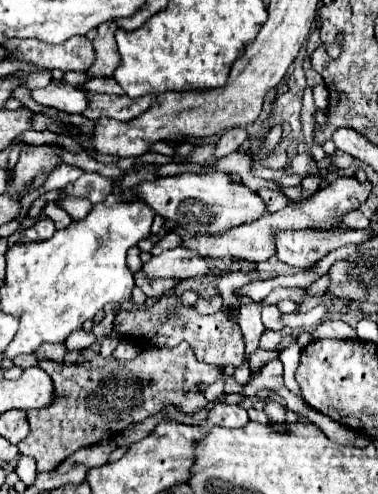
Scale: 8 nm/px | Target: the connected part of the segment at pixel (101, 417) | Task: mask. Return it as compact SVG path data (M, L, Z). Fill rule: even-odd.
M186 342L178 344L174 354L166 354L168 350L164 348L146 348L132 360L132 364L110 366L118 368L114 370L118 374L110 376L102 374L102 368L108 366L96 366L92 362L38 362L38 366L52 378L54 402L42 410L28 412L32 432L24 442L18 444L20 454L32 456L38 462L38 472L50 472L58 468L64 458L70 458L76 450L112 438L128 426L154 416L166 404L180 406L182 410L188 410L188 414L198 412L208 404L198 384L212 384L222 378L226 392L242 392L248 386L248 382L236 382L236 378L228 376L222 368L202 364L194 354L184 354L186 346Z

